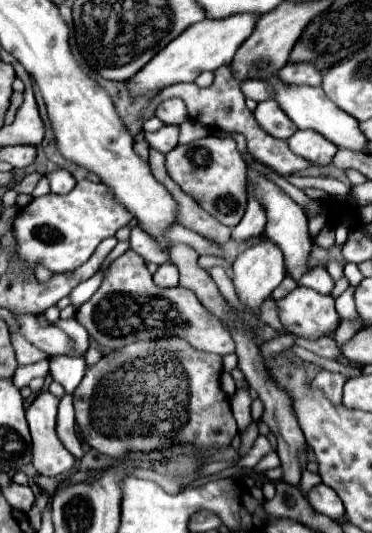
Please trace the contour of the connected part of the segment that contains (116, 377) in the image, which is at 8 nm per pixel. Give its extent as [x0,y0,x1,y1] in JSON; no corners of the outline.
[74,338,236,458]

